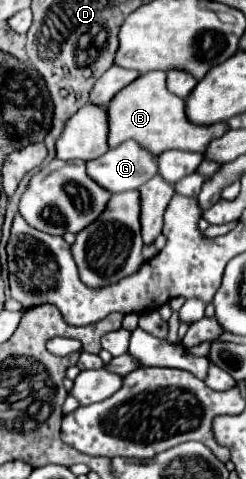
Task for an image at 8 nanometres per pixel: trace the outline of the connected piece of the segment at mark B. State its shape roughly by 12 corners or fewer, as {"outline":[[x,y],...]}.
{"outline":[[164,71],[144,73],[108,105],[110,147],[206,153],[230,129],[194,125]]}

